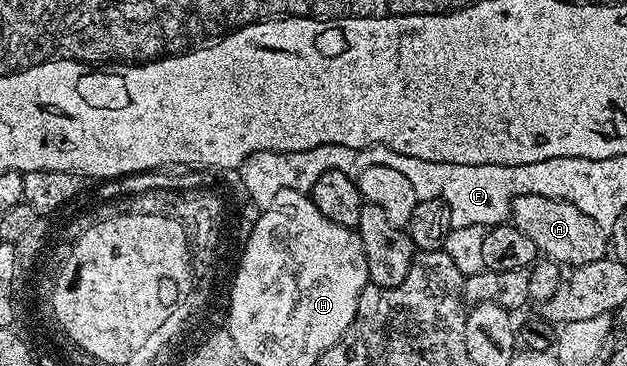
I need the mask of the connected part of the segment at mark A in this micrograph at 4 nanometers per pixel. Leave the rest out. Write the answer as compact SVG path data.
M521 195L511 201L509 221L533 242L535 250L544 258L558 261L560 266L584 265L608 256L608 234L597 223L593 223L589 215L577 211L577 207L567 201L556 201L553 197L541 195Z

